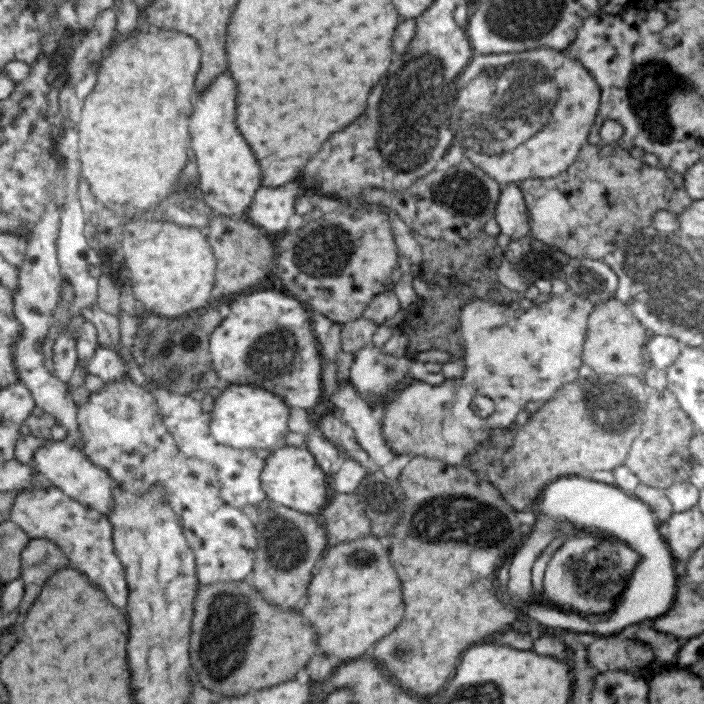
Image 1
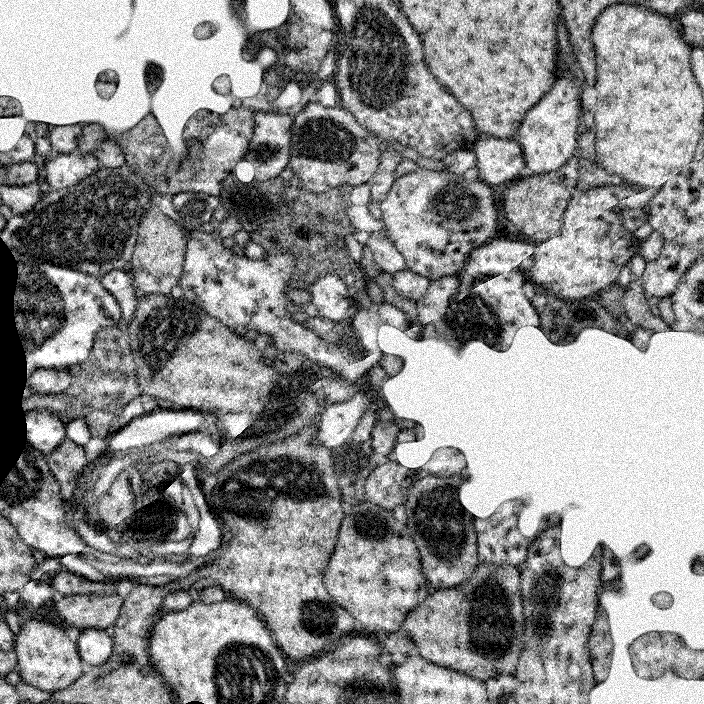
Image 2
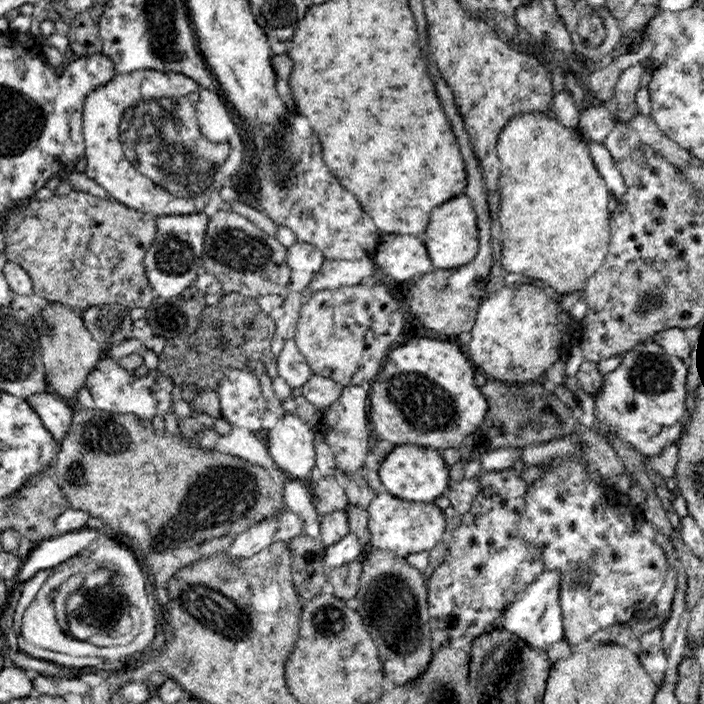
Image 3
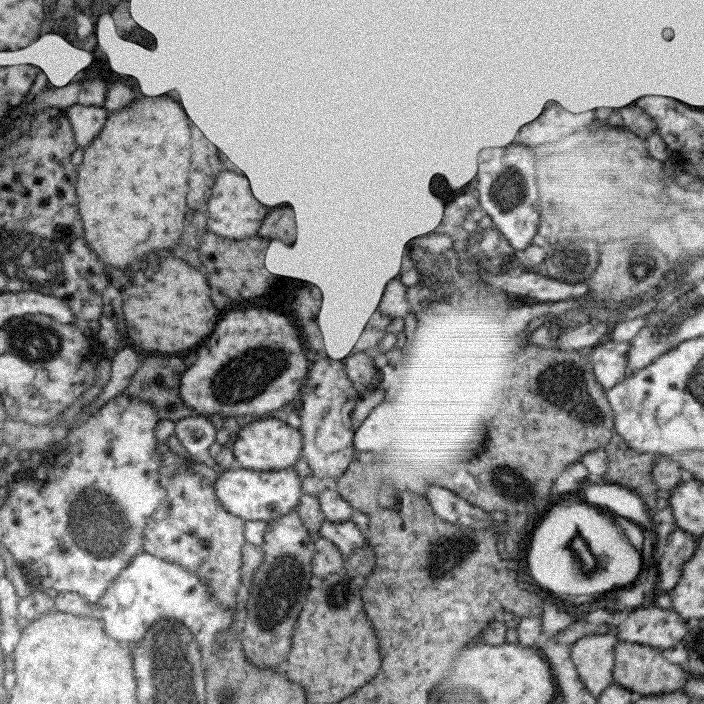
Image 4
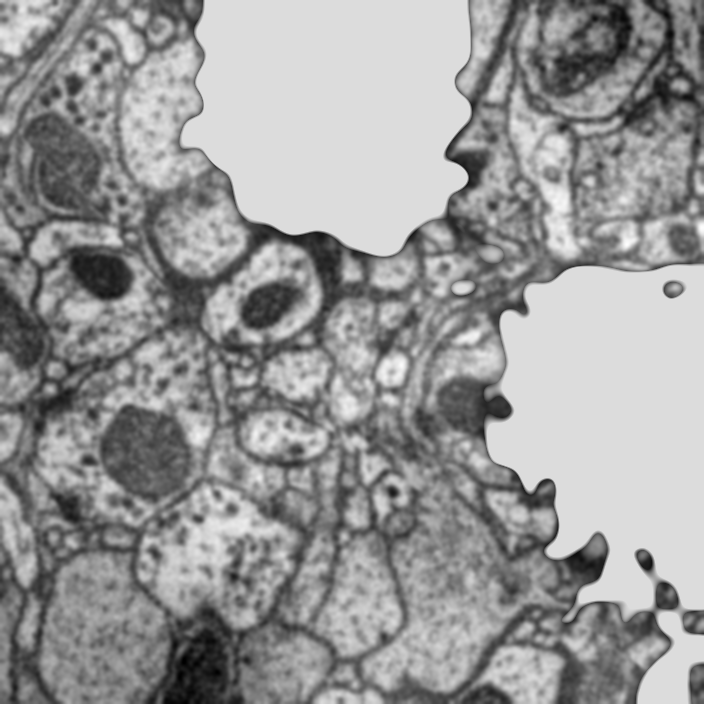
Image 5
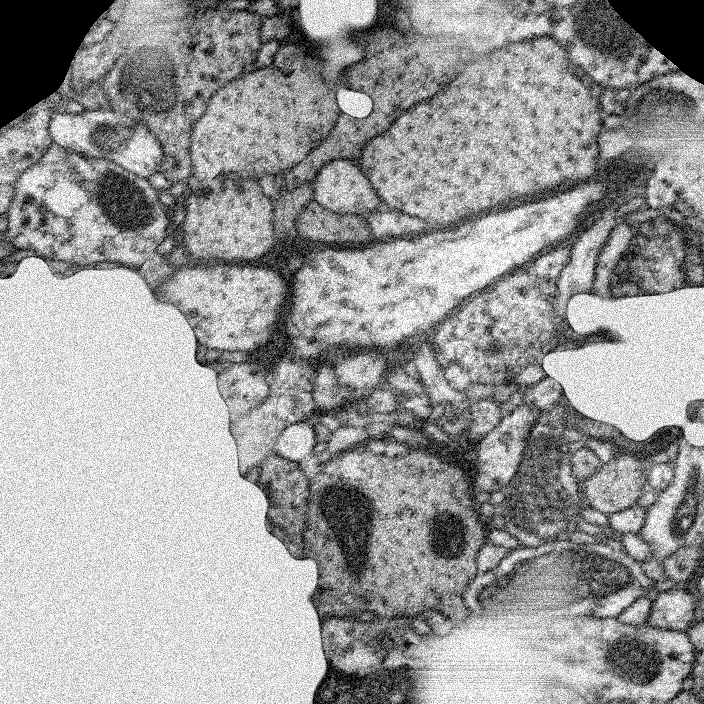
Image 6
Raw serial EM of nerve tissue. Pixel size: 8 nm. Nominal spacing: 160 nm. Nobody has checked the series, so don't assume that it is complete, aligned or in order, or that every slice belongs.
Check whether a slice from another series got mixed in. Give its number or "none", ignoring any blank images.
none

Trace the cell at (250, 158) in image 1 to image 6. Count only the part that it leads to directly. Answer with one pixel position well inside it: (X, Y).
(340, 187)

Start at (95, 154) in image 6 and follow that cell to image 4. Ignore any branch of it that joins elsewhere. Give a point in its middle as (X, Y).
(10, 306)

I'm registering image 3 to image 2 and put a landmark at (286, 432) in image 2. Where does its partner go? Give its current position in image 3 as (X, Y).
(232, 521)

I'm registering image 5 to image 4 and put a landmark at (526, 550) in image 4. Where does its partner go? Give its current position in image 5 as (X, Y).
(547, 528)

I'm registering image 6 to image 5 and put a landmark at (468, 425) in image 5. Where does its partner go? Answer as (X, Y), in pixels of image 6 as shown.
(338, 527)

